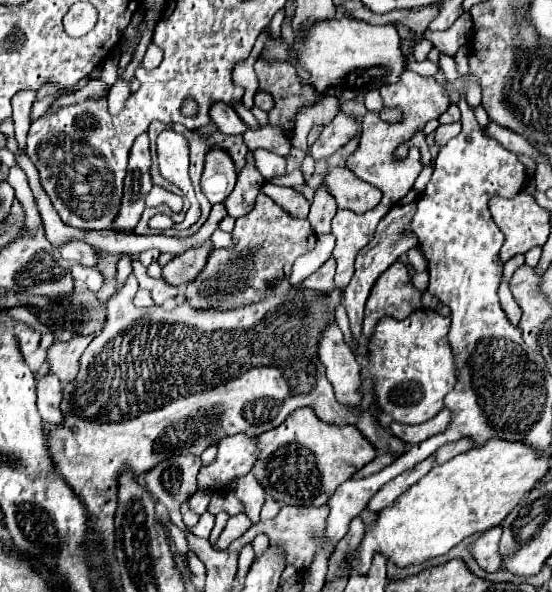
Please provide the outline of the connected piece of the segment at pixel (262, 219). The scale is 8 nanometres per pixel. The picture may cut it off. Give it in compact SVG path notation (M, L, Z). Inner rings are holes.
M265 194L257 196L255 208L247 216L237 218L233 236L239 240L237 246L231 250L213 250L199 278L187 284L187 298L195 308L235 310L243 304L263 300L269 292L269 286L273 282L287 280L293 262L311 252L317 242L307 218L291 218Z

